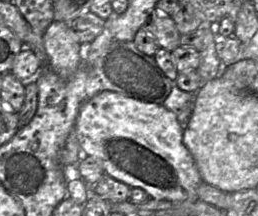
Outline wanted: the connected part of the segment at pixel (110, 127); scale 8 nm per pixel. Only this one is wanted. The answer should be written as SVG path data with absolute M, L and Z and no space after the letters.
M102 91L80 107L75 129L80 148L100 159L105 173L115 180L141 188L156 200L198 200L197 189L203 180L183 144L183 125L163 104Z

